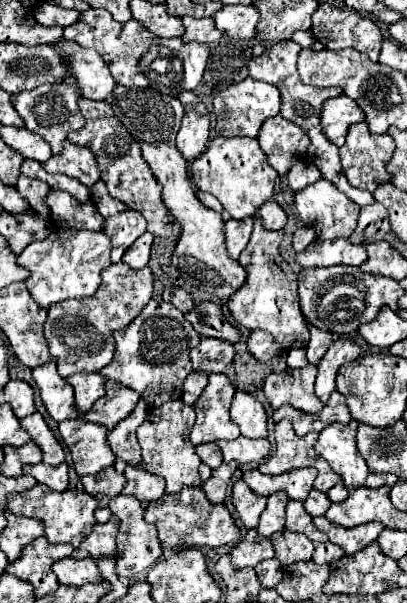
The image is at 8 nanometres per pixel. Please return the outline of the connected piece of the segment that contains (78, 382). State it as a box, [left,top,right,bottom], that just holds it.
[67,374,105,414]

